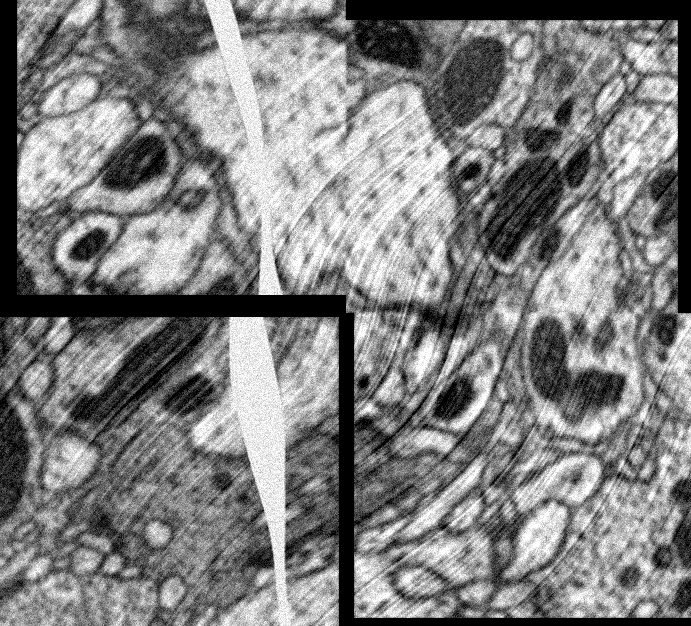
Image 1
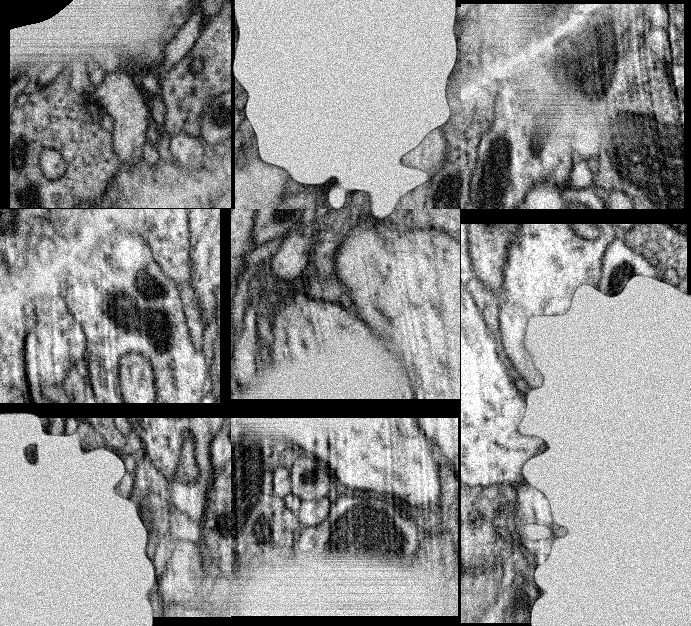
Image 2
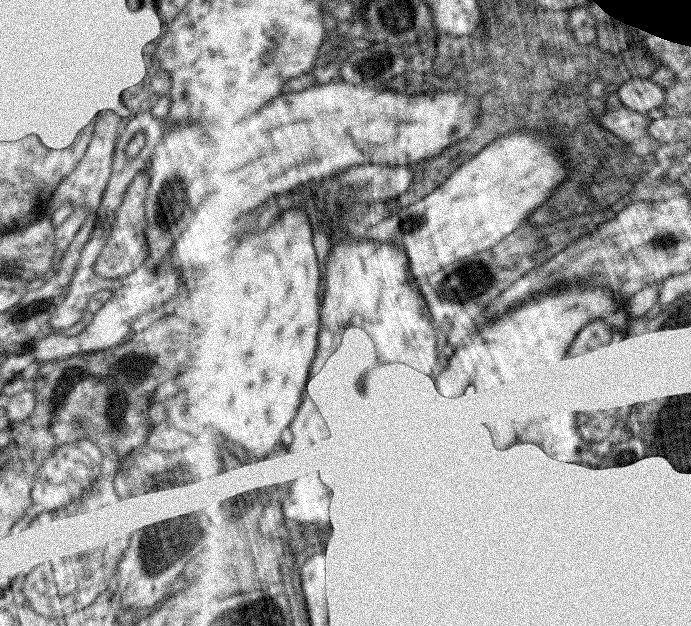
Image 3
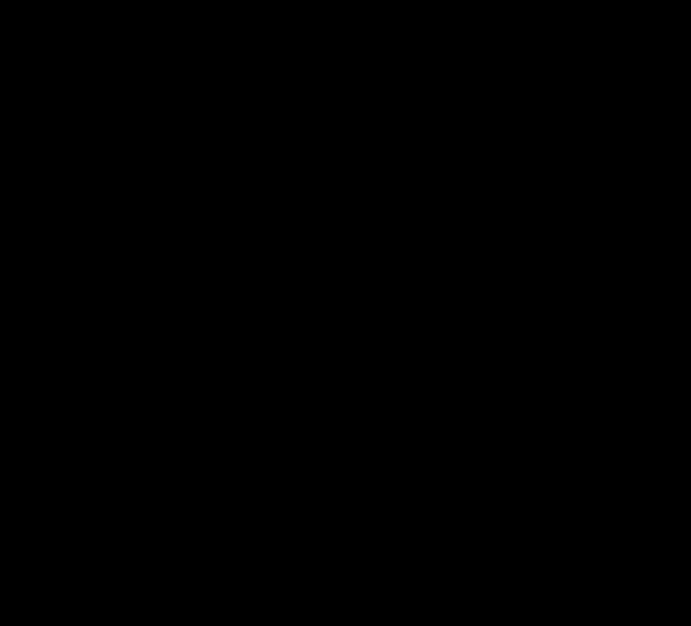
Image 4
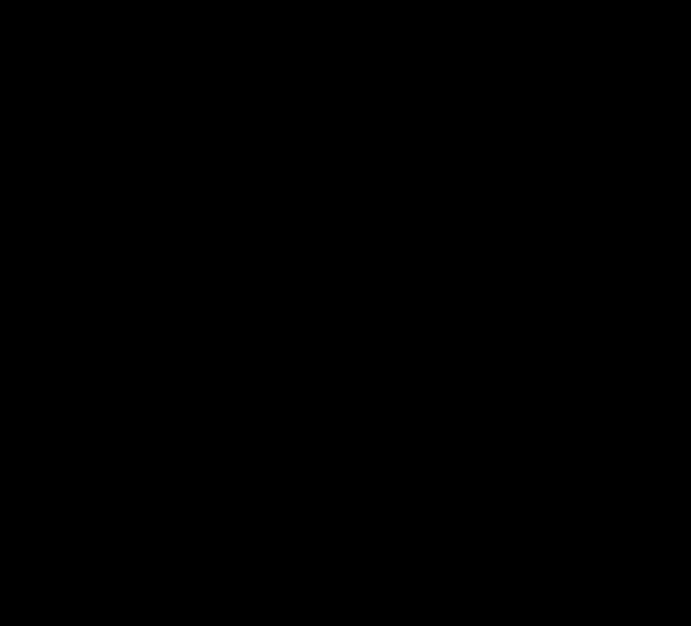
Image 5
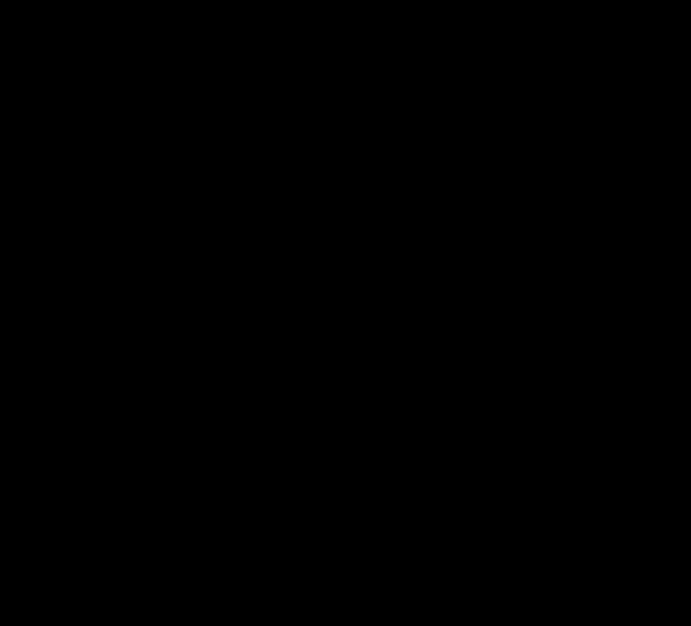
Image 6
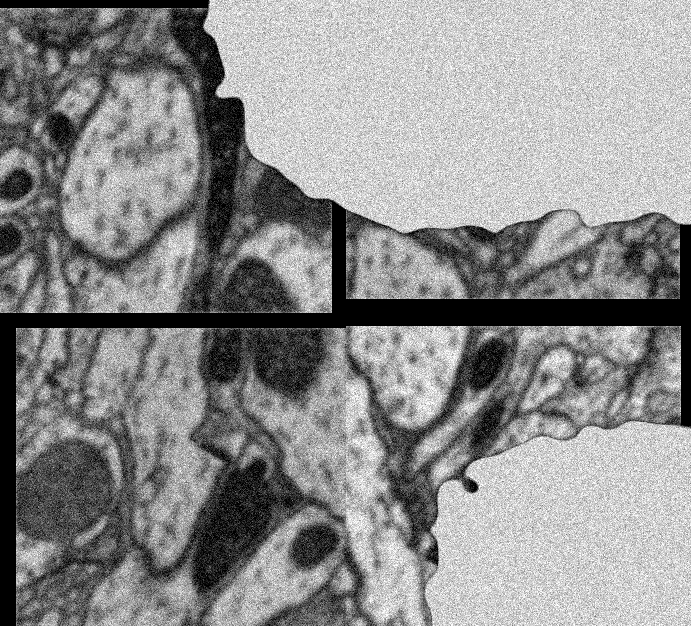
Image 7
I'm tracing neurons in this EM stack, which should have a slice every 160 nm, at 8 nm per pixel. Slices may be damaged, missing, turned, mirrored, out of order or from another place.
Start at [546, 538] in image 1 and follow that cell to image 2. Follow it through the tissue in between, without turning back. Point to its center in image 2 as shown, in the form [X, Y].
[120, 97]

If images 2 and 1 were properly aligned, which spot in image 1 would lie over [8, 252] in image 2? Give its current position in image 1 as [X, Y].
[678, 474]

